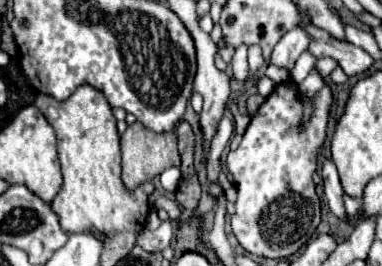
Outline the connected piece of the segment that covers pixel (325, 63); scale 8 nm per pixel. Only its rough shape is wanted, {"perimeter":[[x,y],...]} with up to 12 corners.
{"perimeter":[[319,58],[315,70],[329,78],[337,66],[331,58]]}

